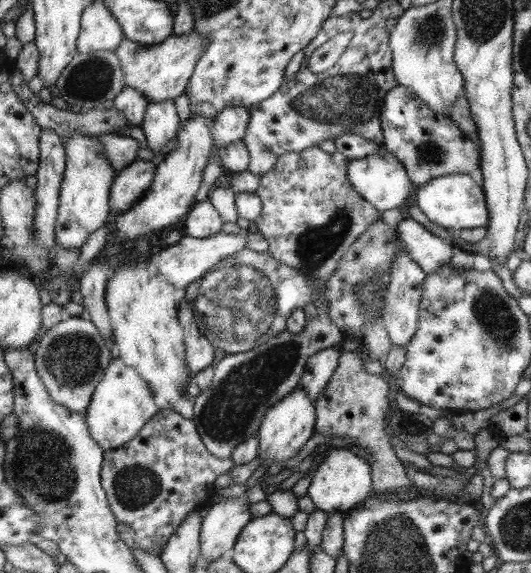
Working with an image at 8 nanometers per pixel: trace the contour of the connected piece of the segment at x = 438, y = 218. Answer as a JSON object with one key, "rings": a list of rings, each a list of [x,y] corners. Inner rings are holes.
{"rings":[[[454,173],[432,178],[417,187],[414,199],[420,212],[430,222],[447,231],[486,227],[488,224],[488,210],[486,210],[483,190],[468,174]]]}

